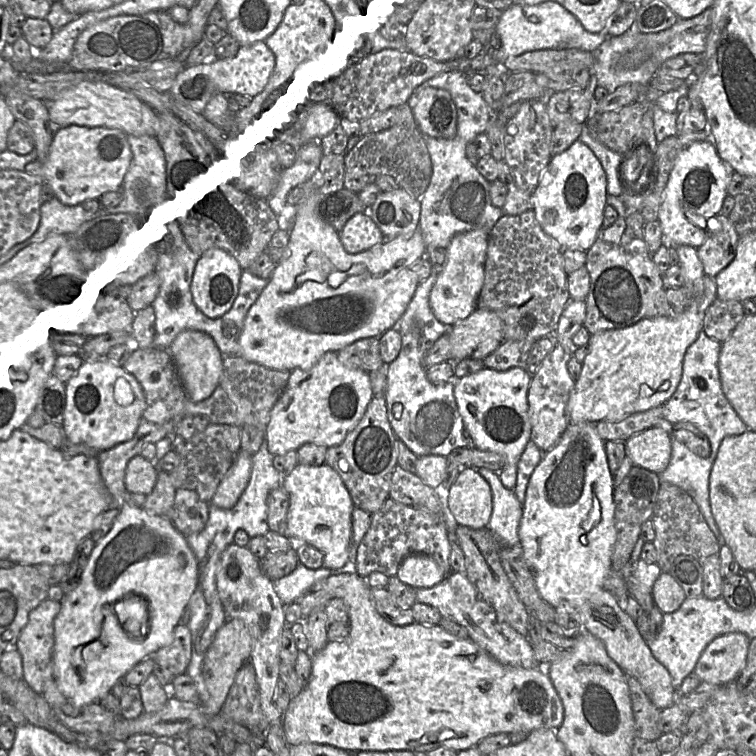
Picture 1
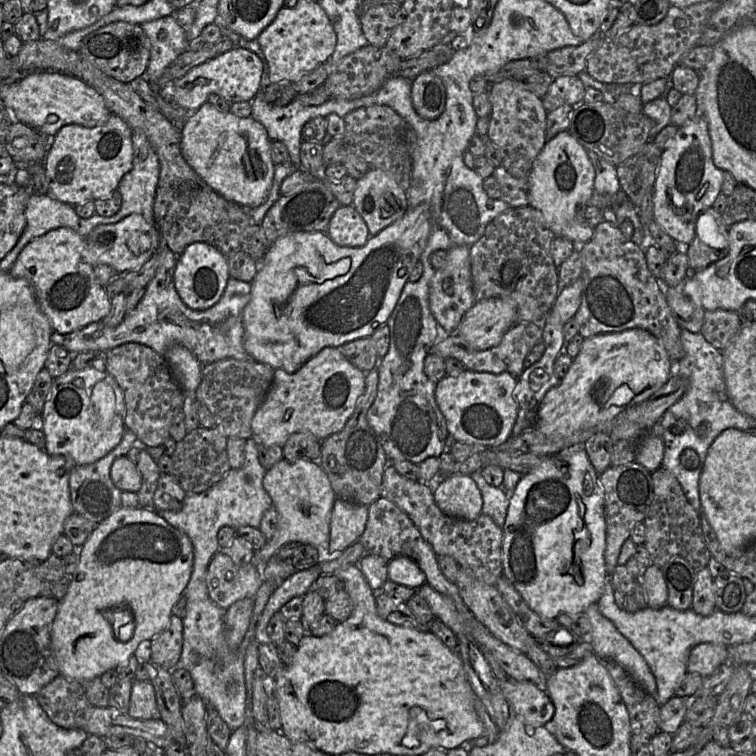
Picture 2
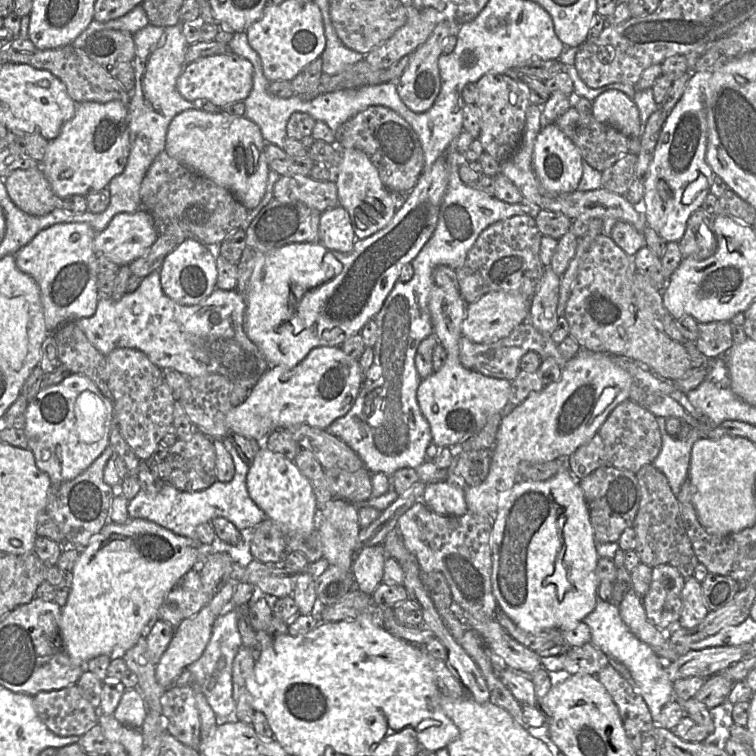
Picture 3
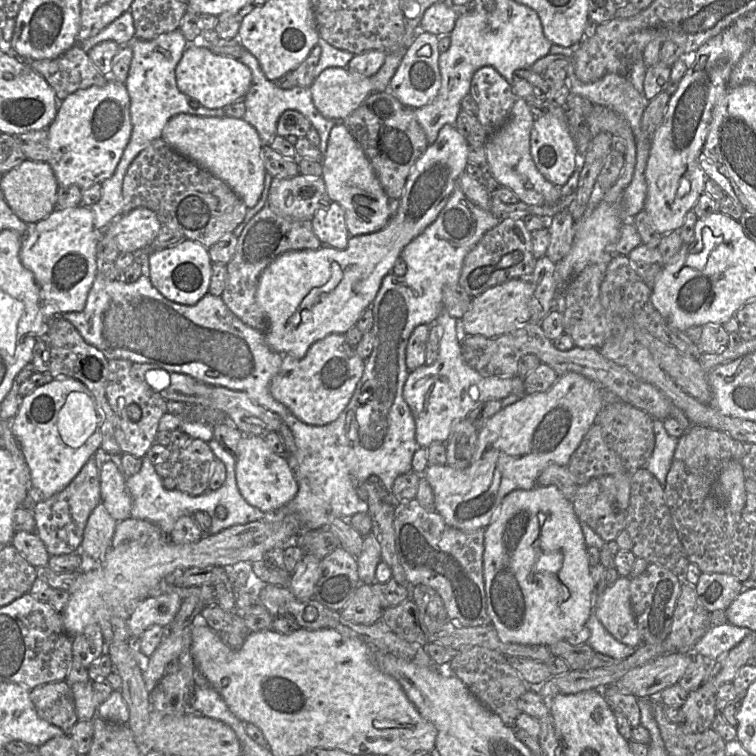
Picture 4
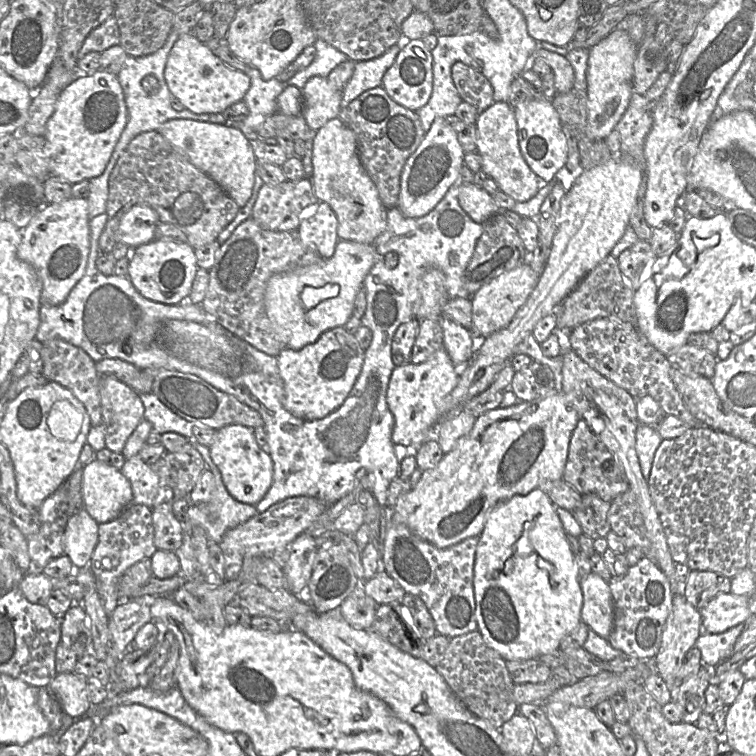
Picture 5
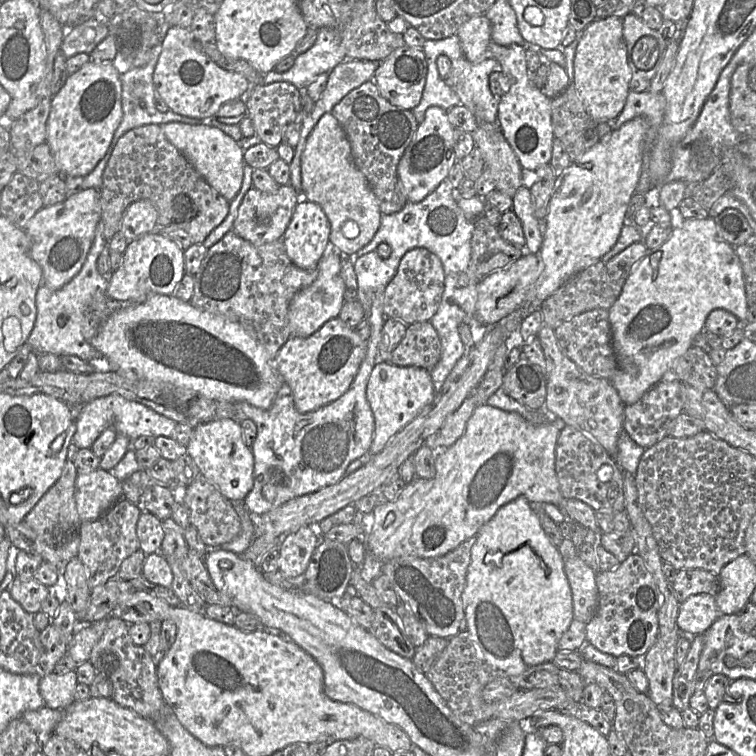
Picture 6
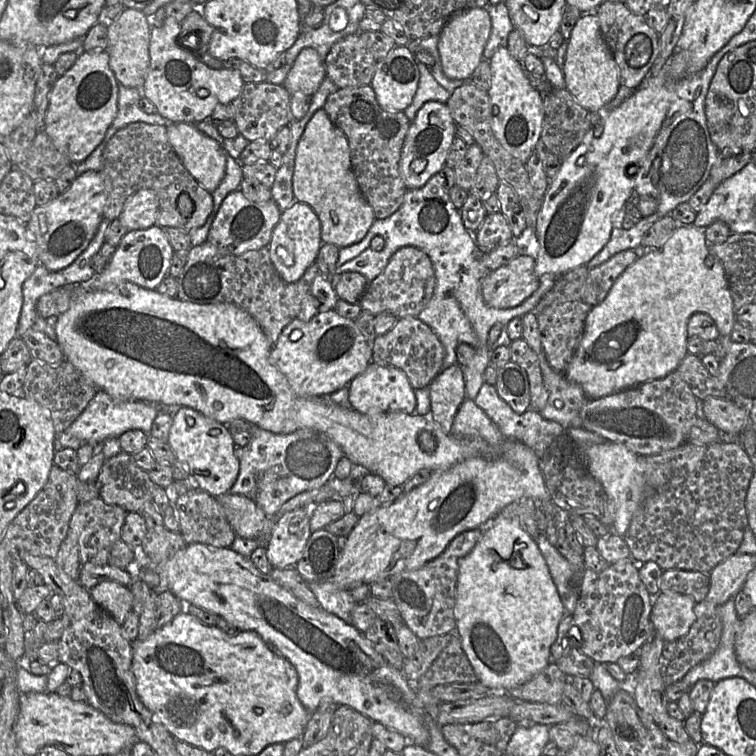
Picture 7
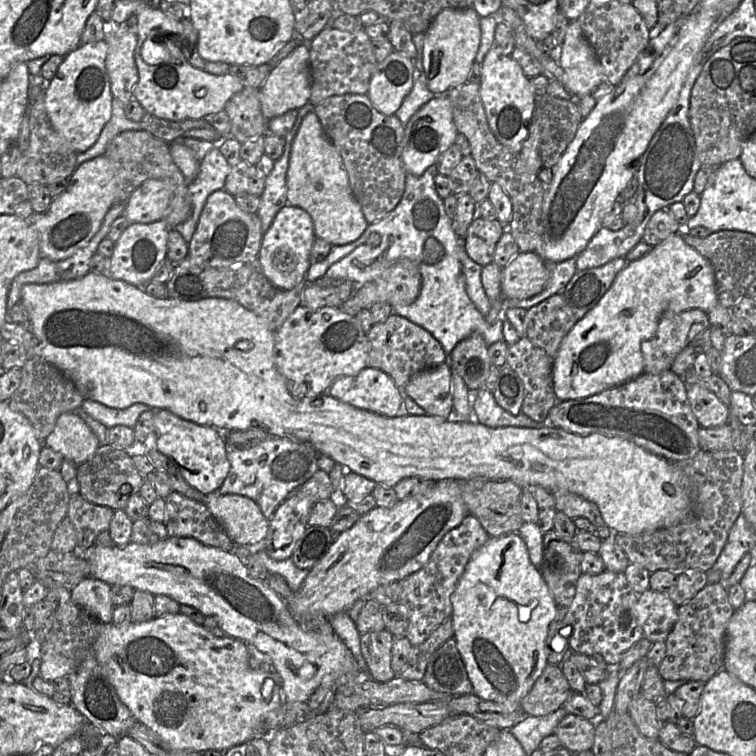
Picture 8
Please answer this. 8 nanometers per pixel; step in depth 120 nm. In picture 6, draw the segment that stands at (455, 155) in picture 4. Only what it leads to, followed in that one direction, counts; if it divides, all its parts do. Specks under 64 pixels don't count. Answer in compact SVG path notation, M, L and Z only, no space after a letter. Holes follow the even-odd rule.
M437 106L429 107L425 112L424 121L418 125L398 165L398 177L408 202L421 202L447 179L452 166L457 162L453 149L453 135L454 127L449 120L448 111ZM329 242L318 265L319 275L308 287L298 292L289 305L288 319L291 337L307 338L328 320L337 318L344 300L344 283L340 276L341 253Z

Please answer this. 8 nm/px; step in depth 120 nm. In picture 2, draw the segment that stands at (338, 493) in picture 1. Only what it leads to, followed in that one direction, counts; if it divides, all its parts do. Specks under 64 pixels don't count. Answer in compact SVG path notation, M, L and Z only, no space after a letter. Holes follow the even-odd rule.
M285 459L277 462L266 470L263 478L263 487L272 499L273 506L278 512L279 525L276 534L268 540L262 549L256 549L251 563L257 568L262 576L268 561L275 556L277 551L289 542L299 542L311 545L318 550L319 561L328 561L338 558L342 552L329 553L330 521L334 502L337 498L330 480L318 461L296 460L289 462Z

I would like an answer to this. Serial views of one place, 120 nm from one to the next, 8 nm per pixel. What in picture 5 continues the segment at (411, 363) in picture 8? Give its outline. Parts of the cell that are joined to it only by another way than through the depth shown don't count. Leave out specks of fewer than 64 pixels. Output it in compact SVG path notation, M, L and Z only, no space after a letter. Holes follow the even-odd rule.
M439 319L420 321L411 355L413 364L421 364L443 347L443 330Z

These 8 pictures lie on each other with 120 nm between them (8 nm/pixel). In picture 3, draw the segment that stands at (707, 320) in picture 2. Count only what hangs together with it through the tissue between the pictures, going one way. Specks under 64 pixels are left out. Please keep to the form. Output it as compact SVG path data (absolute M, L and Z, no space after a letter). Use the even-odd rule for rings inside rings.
M730 321L698 324L697 349L708 358L723 358L733 345Z

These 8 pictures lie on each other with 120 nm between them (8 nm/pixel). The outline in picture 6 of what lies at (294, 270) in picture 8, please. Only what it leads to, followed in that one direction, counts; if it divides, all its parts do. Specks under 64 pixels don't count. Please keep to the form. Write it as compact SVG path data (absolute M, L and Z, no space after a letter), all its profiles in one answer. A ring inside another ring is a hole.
M301 198L282 237L291 262L301 269L318 269L330 242L330 231L330 222L321 206Z

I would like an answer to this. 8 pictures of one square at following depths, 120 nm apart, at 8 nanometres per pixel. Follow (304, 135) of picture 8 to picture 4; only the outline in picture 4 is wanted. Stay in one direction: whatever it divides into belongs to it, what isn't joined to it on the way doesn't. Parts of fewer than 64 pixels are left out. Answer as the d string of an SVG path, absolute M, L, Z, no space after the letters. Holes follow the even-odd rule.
M337 122L329 134L327 148L321 161L327 195L345 212L346 227L350 236L370 234L383 229L390 220L389 197L361 146L342 122Z

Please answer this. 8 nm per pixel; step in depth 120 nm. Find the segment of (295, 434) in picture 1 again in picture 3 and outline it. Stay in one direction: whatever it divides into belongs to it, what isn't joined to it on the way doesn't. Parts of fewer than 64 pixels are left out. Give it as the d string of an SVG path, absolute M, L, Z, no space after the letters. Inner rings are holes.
M316 347L293 368L271 366L251 389L246 400L227 414L226 425L231 432L257 442L263 442L271 433L294 425L309 425L326 430L332 422L350 410L362 382L363 376L356 359L345 354L340 347Z

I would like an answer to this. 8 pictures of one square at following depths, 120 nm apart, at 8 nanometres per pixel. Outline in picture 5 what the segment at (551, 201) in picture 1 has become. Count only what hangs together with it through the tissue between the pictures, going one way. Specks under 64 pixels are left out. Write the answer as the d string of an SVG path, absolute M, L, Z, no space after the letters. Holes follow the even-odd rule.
M552 100L520 101L511 105L517 121L518 143L525 161L540 178L547 182L554 181L556 173L567 162L568 143Z

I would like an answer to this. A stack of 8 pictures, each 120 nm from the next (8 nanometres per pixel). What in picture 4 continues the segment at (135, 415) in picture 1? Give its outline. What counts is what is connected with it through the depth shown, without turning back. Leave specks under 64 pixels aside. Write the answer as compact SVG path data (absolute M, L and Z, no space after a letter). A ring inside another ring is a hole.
M60 378L23 398L10 430L28 466L31 489L37 497L49 498L63 490L101 448L101 427L92 397L80 381Z

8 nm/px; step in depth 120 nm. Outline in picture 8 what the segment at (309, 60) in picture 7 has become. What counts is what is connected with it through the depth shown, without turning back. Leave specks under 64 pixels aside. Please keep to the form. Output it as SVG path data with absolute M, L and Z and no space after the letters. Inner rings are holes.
M299 43L285 59L271 69L268 77L259 88L261 110L265 118L271 120L291 109L299 109L309 102L311 76L308 43Z

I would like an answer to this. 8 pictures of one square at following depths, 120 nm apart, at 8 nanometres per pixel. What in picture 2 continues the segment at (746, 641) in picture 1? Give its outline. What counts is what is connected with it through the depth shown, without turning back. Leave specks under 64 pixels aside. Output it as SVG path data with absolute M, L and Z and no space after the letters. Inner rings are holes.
M713 643L699 644L690 651L687 672L697 673L705 678L727 663L727 658L727 646Z

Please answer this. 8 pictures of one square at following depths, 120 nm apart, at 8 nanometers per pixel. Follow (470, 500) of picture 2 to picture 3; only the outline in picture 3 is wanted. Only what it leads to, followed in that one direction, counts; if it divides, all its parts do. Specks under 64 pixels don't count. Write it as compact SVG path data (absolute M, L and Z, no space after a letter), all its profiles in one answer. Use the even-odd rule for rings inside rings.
M461 481L427 483L421 500L440 515L463 516L468 512Z

